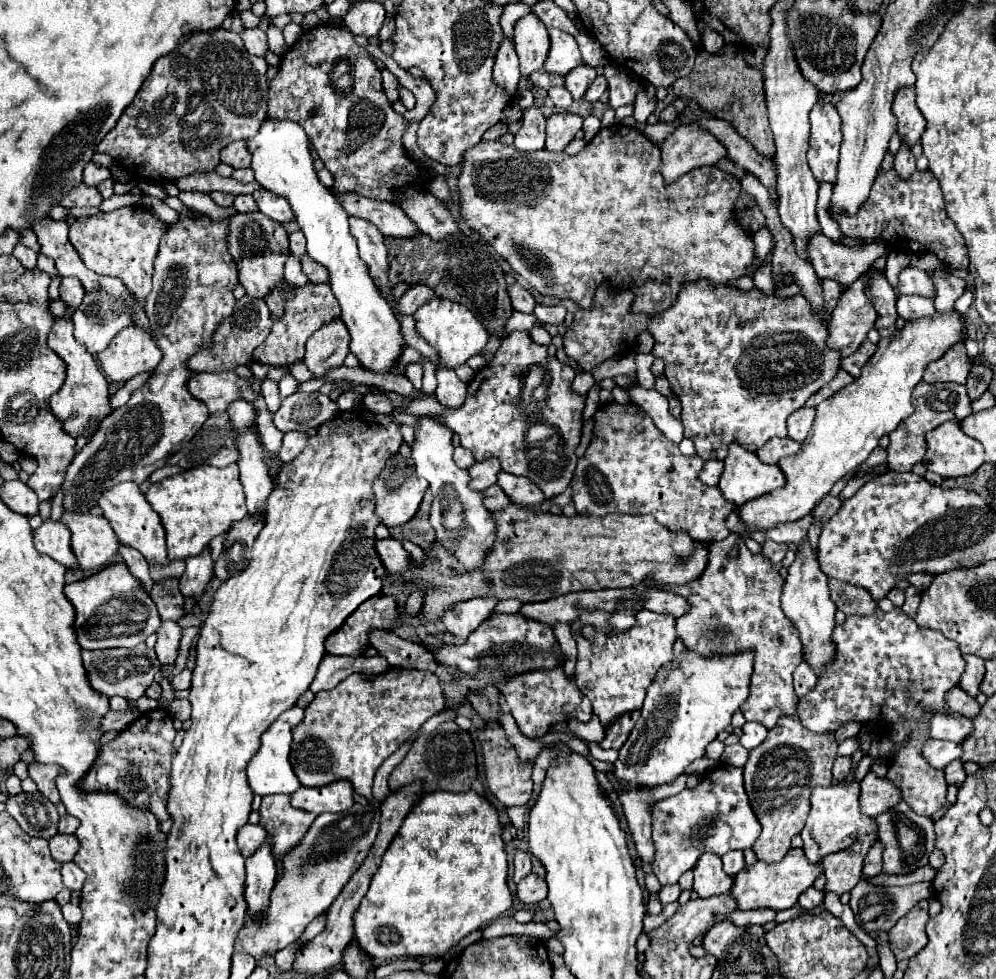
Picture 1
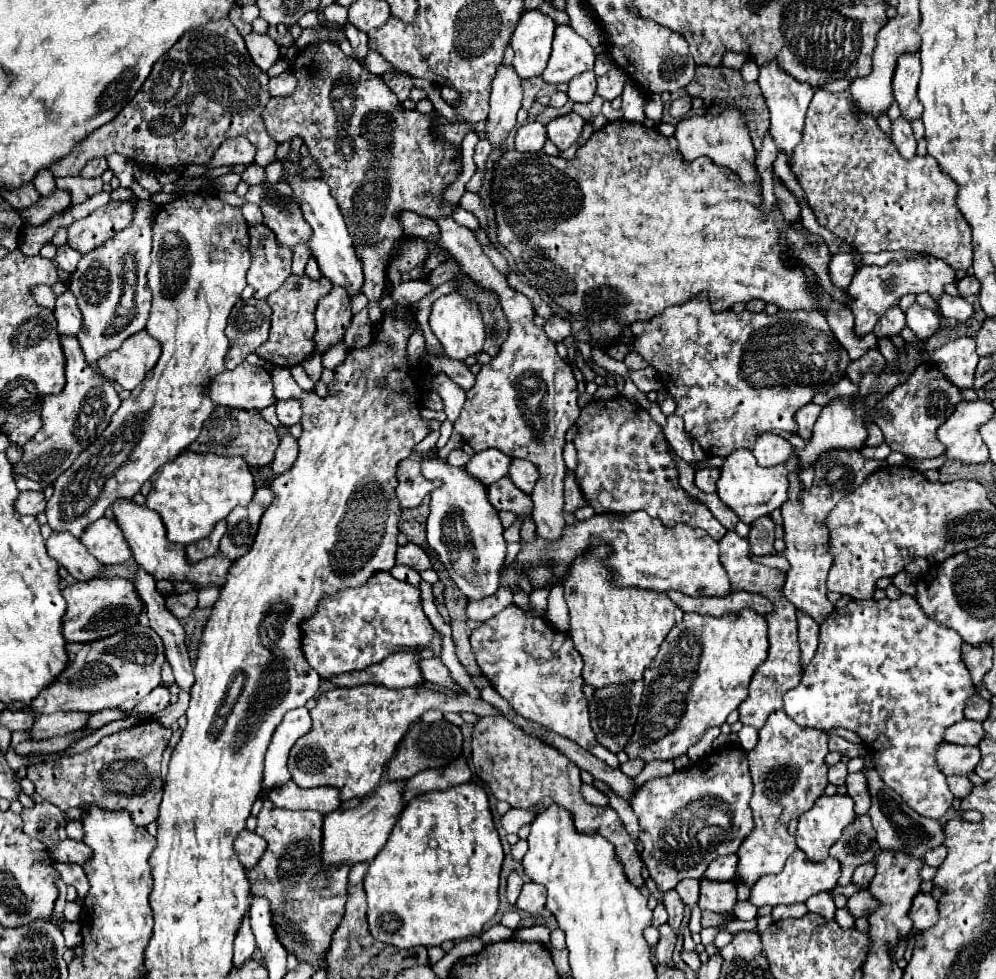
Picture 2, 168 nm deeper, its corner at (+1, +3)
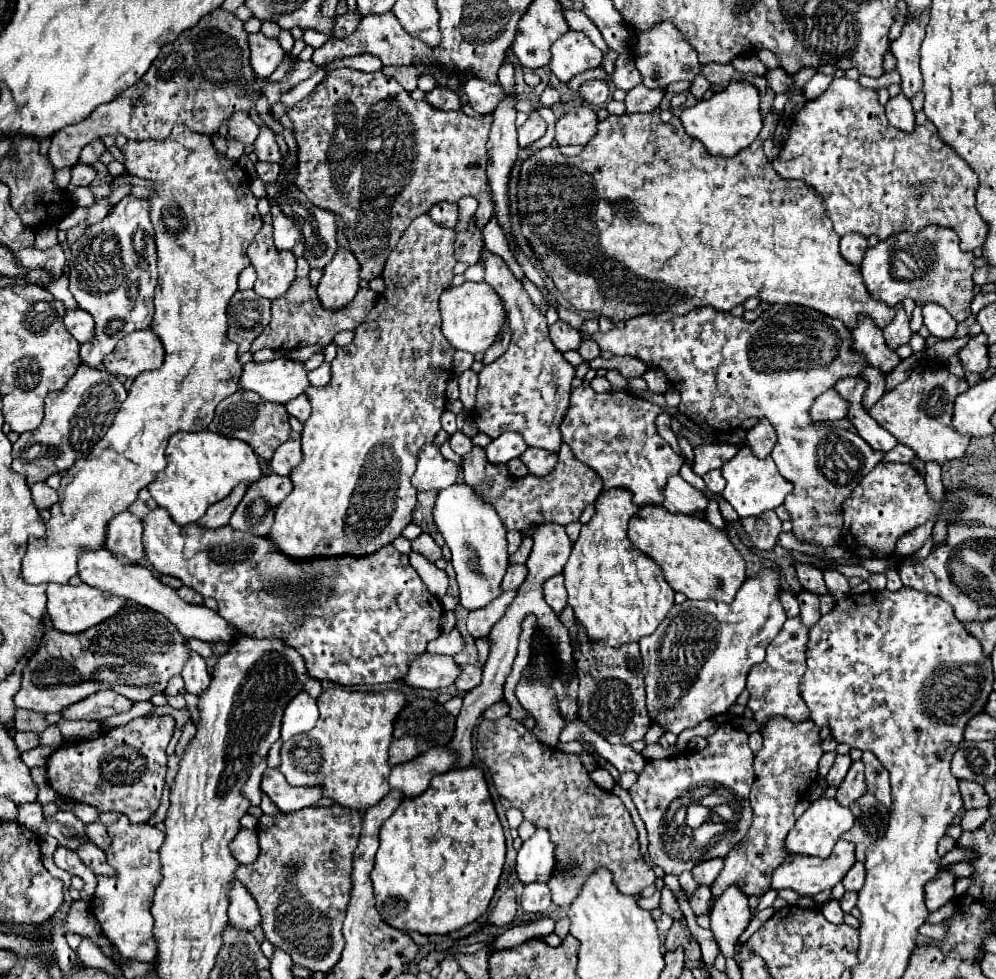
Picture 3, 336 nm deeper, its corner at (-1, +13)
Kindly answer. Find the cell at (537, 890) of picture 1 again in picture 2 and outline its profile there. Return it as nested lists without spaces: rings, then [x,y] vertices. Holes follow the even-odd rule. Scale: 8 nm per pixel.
[[[531,881],[525,883],[517,899],[517,909],[537,917],[545,909],[545,889],[541,889],[541,885],[533,885]]]

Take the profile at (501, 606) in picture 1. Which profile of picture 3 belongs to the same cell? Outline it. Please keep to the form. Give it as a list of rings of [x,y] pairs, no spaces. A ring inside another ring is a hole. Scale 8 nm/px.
[[[525,537],[525,539],[523,539],[523,543],[521,543],[521,547],[519,547],[513,555],[509,555],[509,561],[511,561],[511,563],[515,563],[515,565],[525,565],[525,561],[527,561],[527,557],[529,557],[531,547],[533,547],[533,539],[531,539],[531,537]]]

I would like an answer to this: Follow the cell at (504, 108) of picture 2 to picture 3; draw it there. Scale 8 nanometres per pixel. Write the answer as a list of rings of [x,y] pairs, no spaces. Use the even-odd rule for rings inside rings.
[[[505,93],[503,101],[491,111],[493,123],[491,123],[491,133],[489,133],[489,143],[487,143],[487,153],[489,153],[489,165],[487,165],[487,179],[493,189],[493,199],[497,205],[497,219],[499,225],[505,231],[509,229],[509,203],[507,203],[507,183],[509,183],[509,171],[517,159],[517,127],[515,127],[515,115],[517,115],[517,95],[515,93]]]

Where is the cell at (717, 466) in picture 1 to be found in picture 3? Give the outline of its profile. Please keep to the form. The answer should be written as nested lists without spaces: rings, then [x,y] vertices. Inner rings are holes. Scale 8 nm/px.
[[[711,471],[711,473],[703,475],[703,481],[707,483],[709,491],[715,493],[715,495],[719,495],[719,493],[725,489],[725,479],[723,479],[721,471]]]

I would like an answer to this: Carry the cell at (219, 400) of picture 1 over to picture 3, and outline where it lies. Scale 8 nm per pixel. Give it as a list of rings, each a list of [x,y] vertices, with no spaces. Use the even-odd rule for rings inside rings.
[[[275,359],[267,363],[249,361],[239,375],[239,387],[255,391],[267,401],[287,403],[309,385],[307,369],[293,359]]]

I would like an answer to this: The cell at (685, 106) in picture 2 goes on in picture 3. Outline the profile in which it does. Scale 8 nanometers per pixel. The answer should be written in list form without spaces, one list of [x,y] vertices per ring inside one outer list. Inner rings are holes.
[[[697,75],[697,77],[695,77],[695,81],[691,83],[689,93],[691,93],[695,99],[701,99],[701,97],[703,97],[703,93],[705,93],[709,87],[711,87],[711,85],[709,85],[709,81],[707,81],[703,75]]]

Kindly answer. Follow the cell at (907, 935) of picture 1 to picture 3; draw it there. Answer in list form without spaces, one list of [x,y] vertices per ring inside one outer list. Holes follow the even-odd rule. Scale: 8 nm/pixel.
[[[941,869],[935,875],[935,879],[931,879],[925,885],[925,903],[927,903],[929,911],[937,911],[939,907],[943,907],[947,901],[951,901],[955,897],[953,883],[955,883],[955,875]]]

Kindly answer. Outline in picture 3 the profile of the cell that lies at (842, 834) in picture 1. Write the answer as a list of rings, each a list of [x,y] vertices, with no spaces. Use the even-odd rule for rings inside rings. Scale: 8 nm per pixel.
[[[819,797],[809,805],[809,809],[797,819],[795,827],[789,831],[785,845],[789,853],[803,853],[803,855],[815,855],[815,857],[829,857],[833,851],[833,845],[839,841],[839,837],[853,827],[853,813],[849,807],[839,805],[835,799]]]

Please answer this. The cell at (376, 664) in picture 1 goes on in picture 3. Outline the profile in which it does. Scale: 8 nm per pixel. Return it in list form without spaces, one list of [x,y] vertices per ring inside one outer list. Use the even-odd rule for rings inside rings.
[[[425,651],[423,655],[415,655],[411,659],[411,667],[407,669],[407,675],[403,681],[411,687],[423,687],[423,689],[445,689],[451,687],[453,681],[459,675],[459,667],[449,655],[433,655]]]

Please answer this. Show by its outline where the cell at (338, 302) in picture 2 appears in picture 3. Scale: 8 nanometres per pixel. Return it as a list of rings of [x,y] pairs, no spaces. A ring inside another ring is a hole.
[[[337,249],[335,257],[323,269],[323,277],[317,285],[317,295],[323,307],[339,311],[349,305],[359,291],[359,263],[351,251]]]

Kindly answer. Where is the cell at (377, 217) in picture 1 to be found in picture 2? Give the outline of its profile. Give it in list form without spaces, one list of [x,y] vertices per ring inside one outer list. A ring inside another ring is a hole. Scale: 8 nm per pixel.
[[[405,211],[405,213],[401,213],[401,223],[405,227],[405,235],[409,235],[409,237],[423,237],[433,243],[439,241],[439,225],[431,217]]]

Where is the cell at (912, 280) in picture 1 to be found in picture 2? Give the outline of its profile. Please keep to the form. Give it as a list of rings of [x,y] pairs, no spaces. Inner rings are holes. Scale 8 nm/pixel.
[[[945,295],[945,297],[941,297],[939,305],[941,305],[941,311],[943,311],[945,317],[957,319],[957,321],[967,321],[967,319],[975,317],[975,307],[961,297]]]

